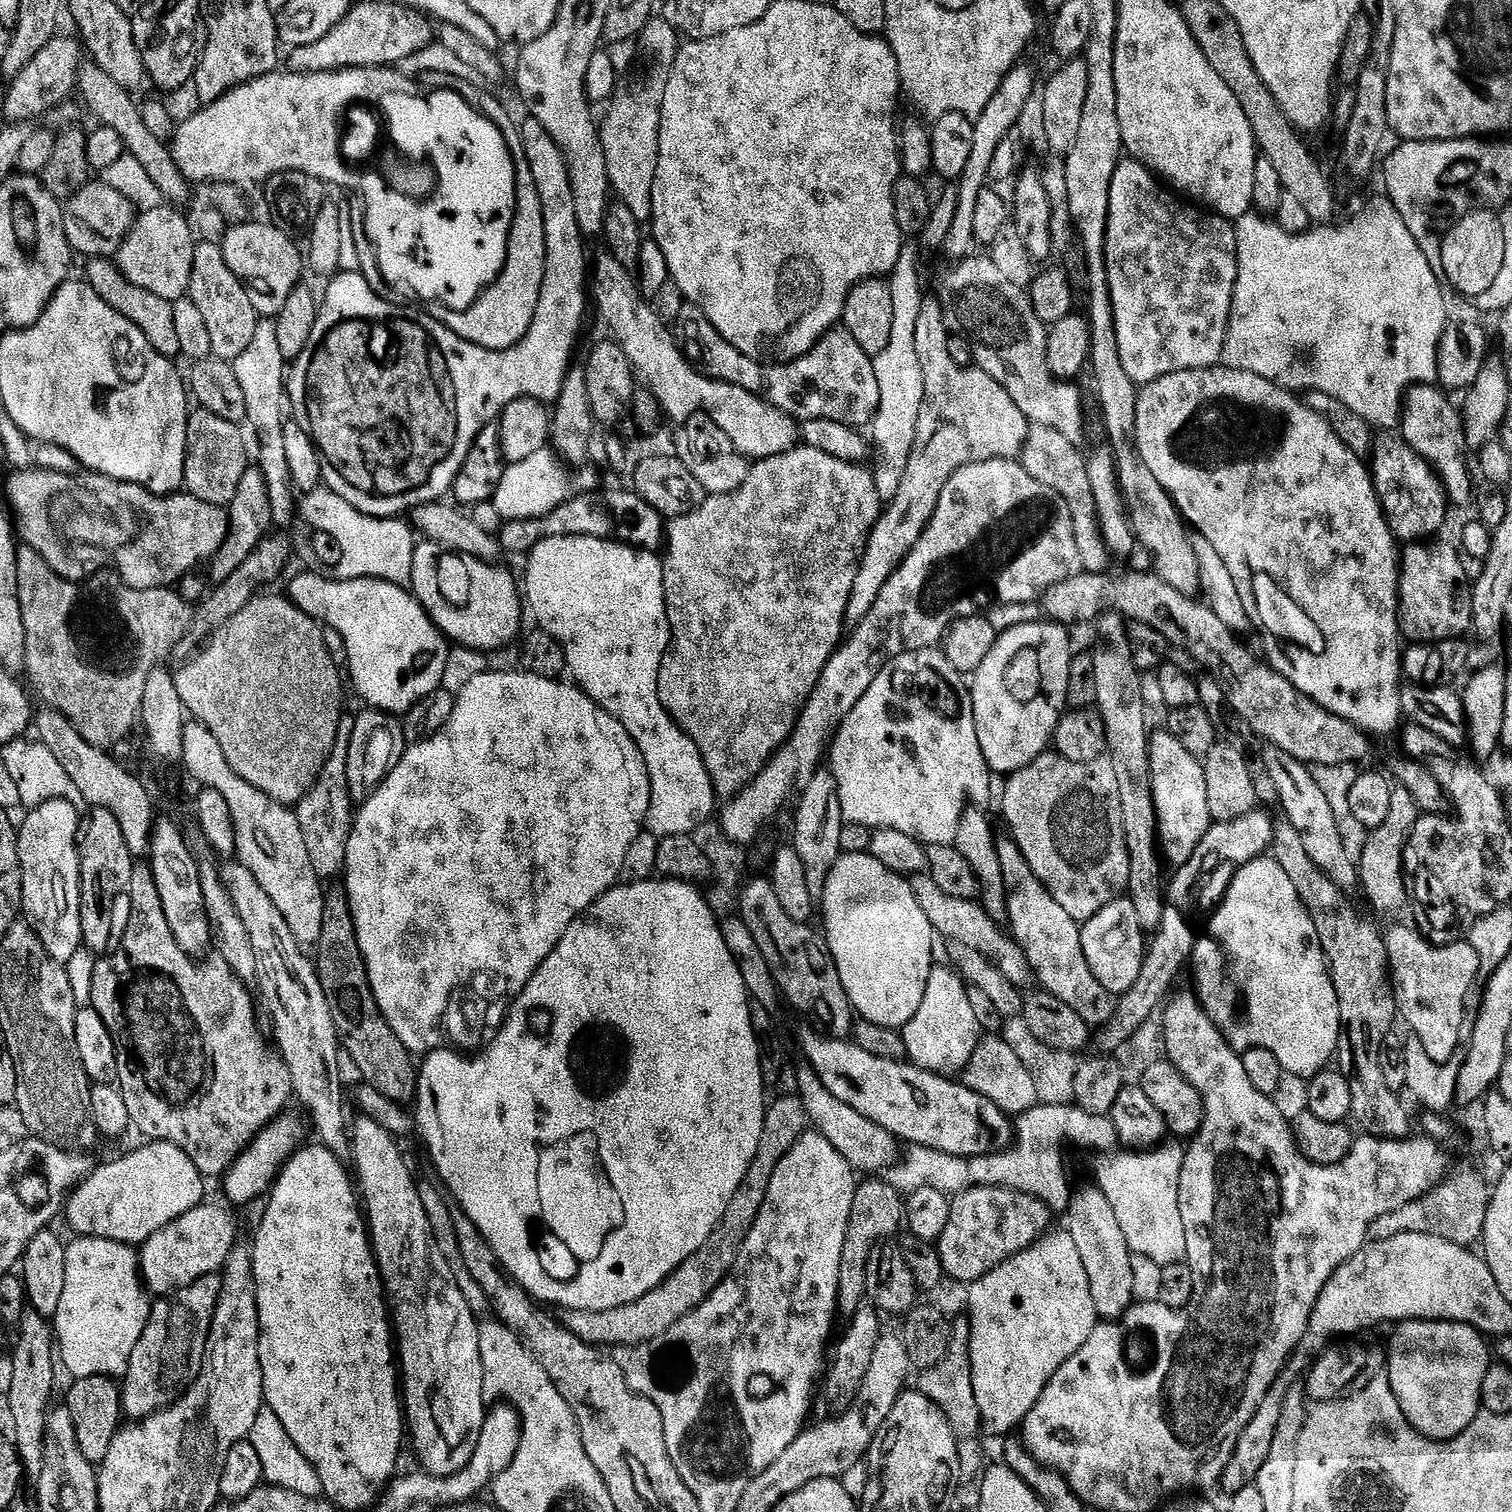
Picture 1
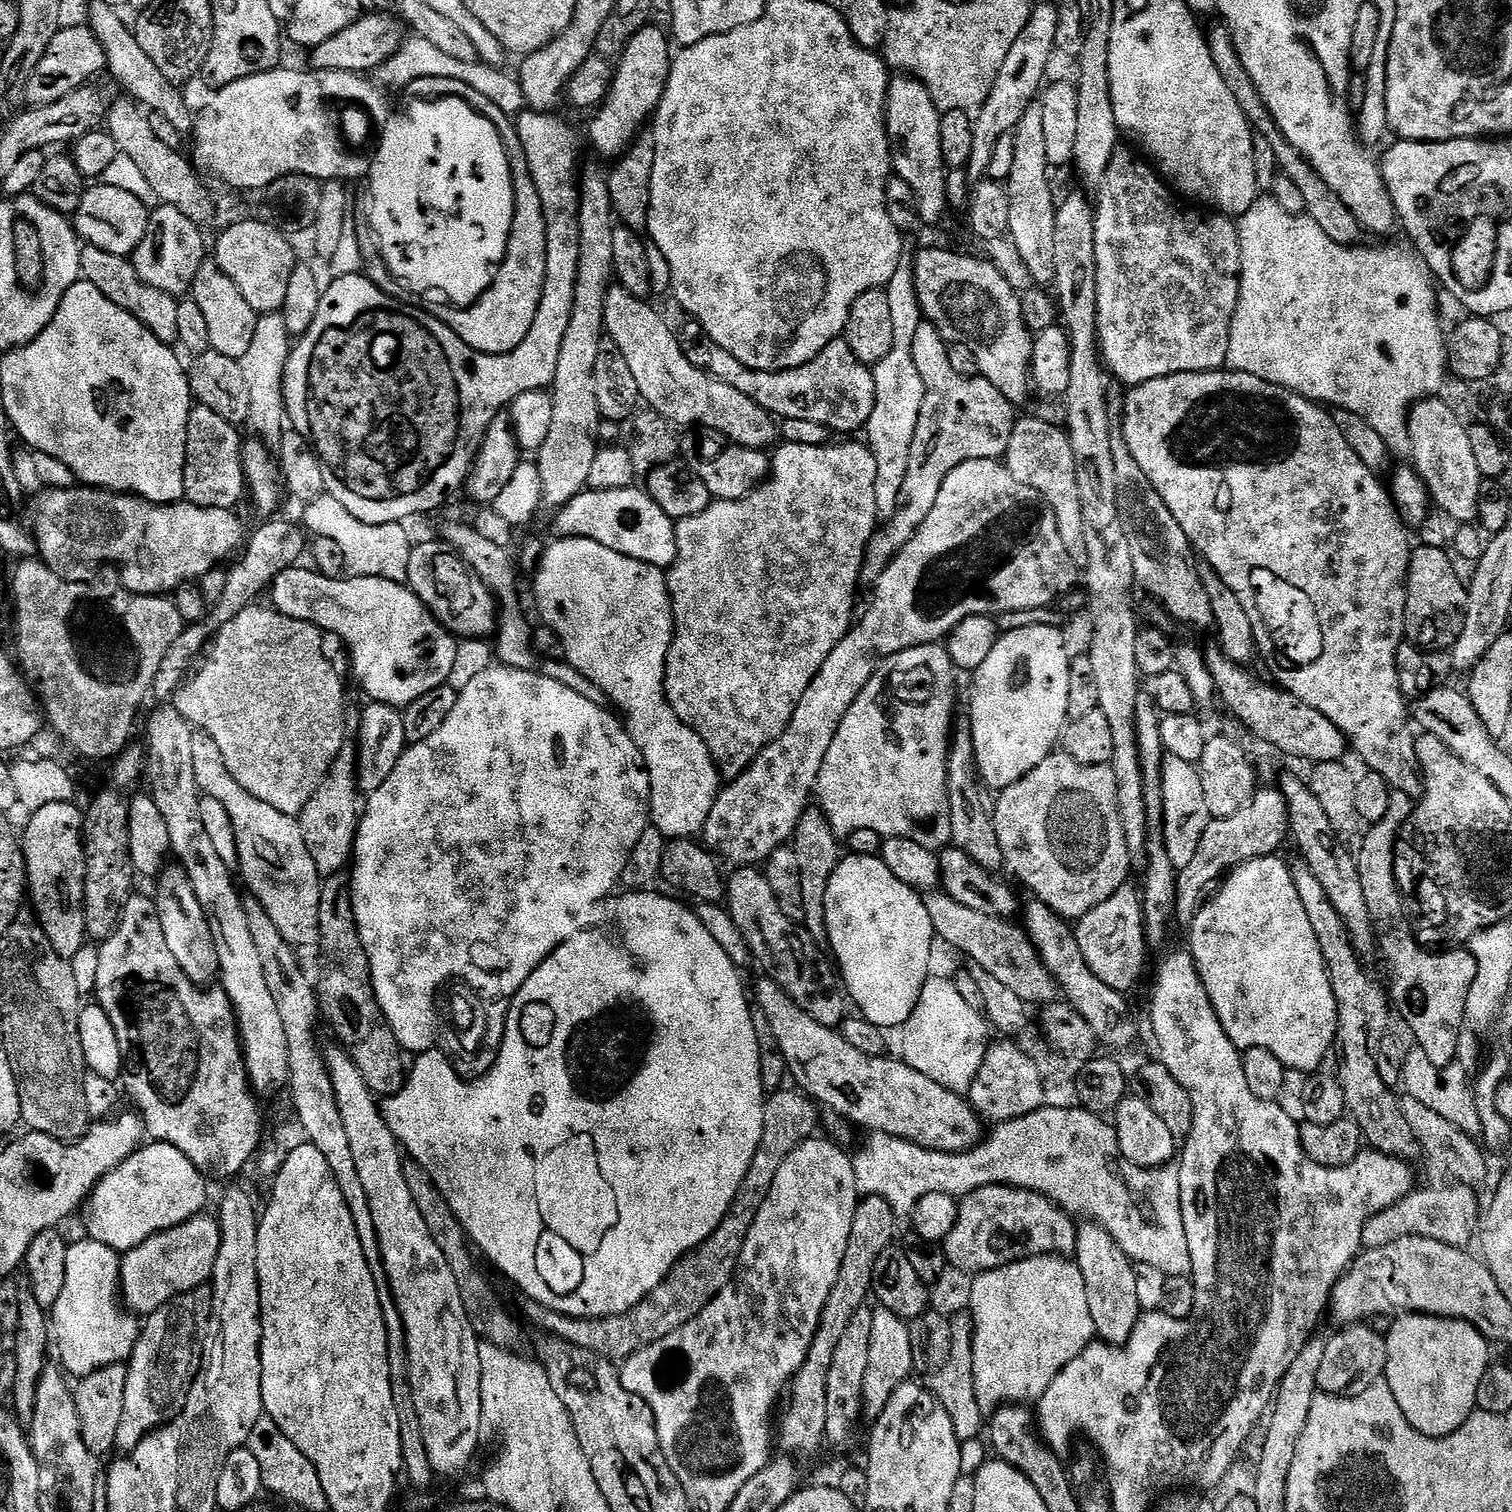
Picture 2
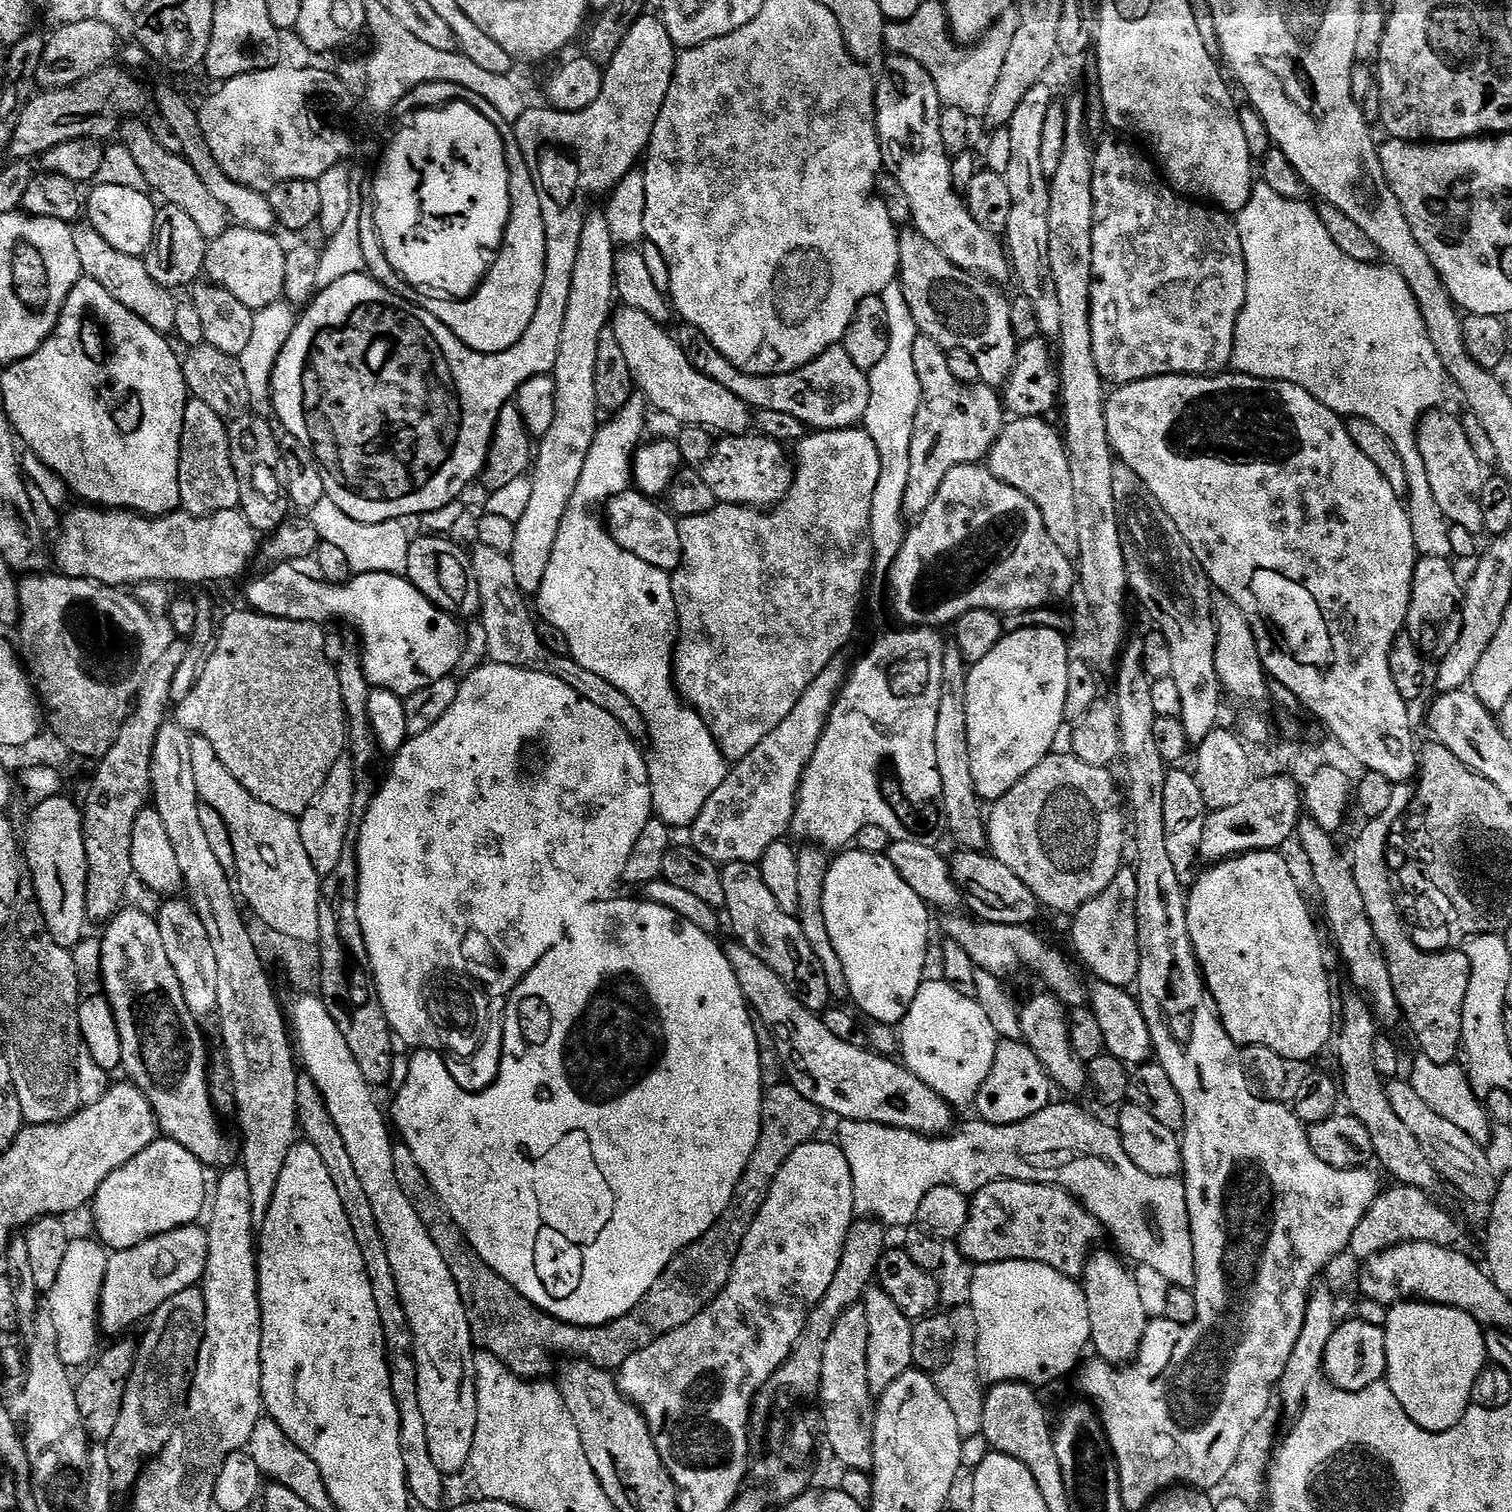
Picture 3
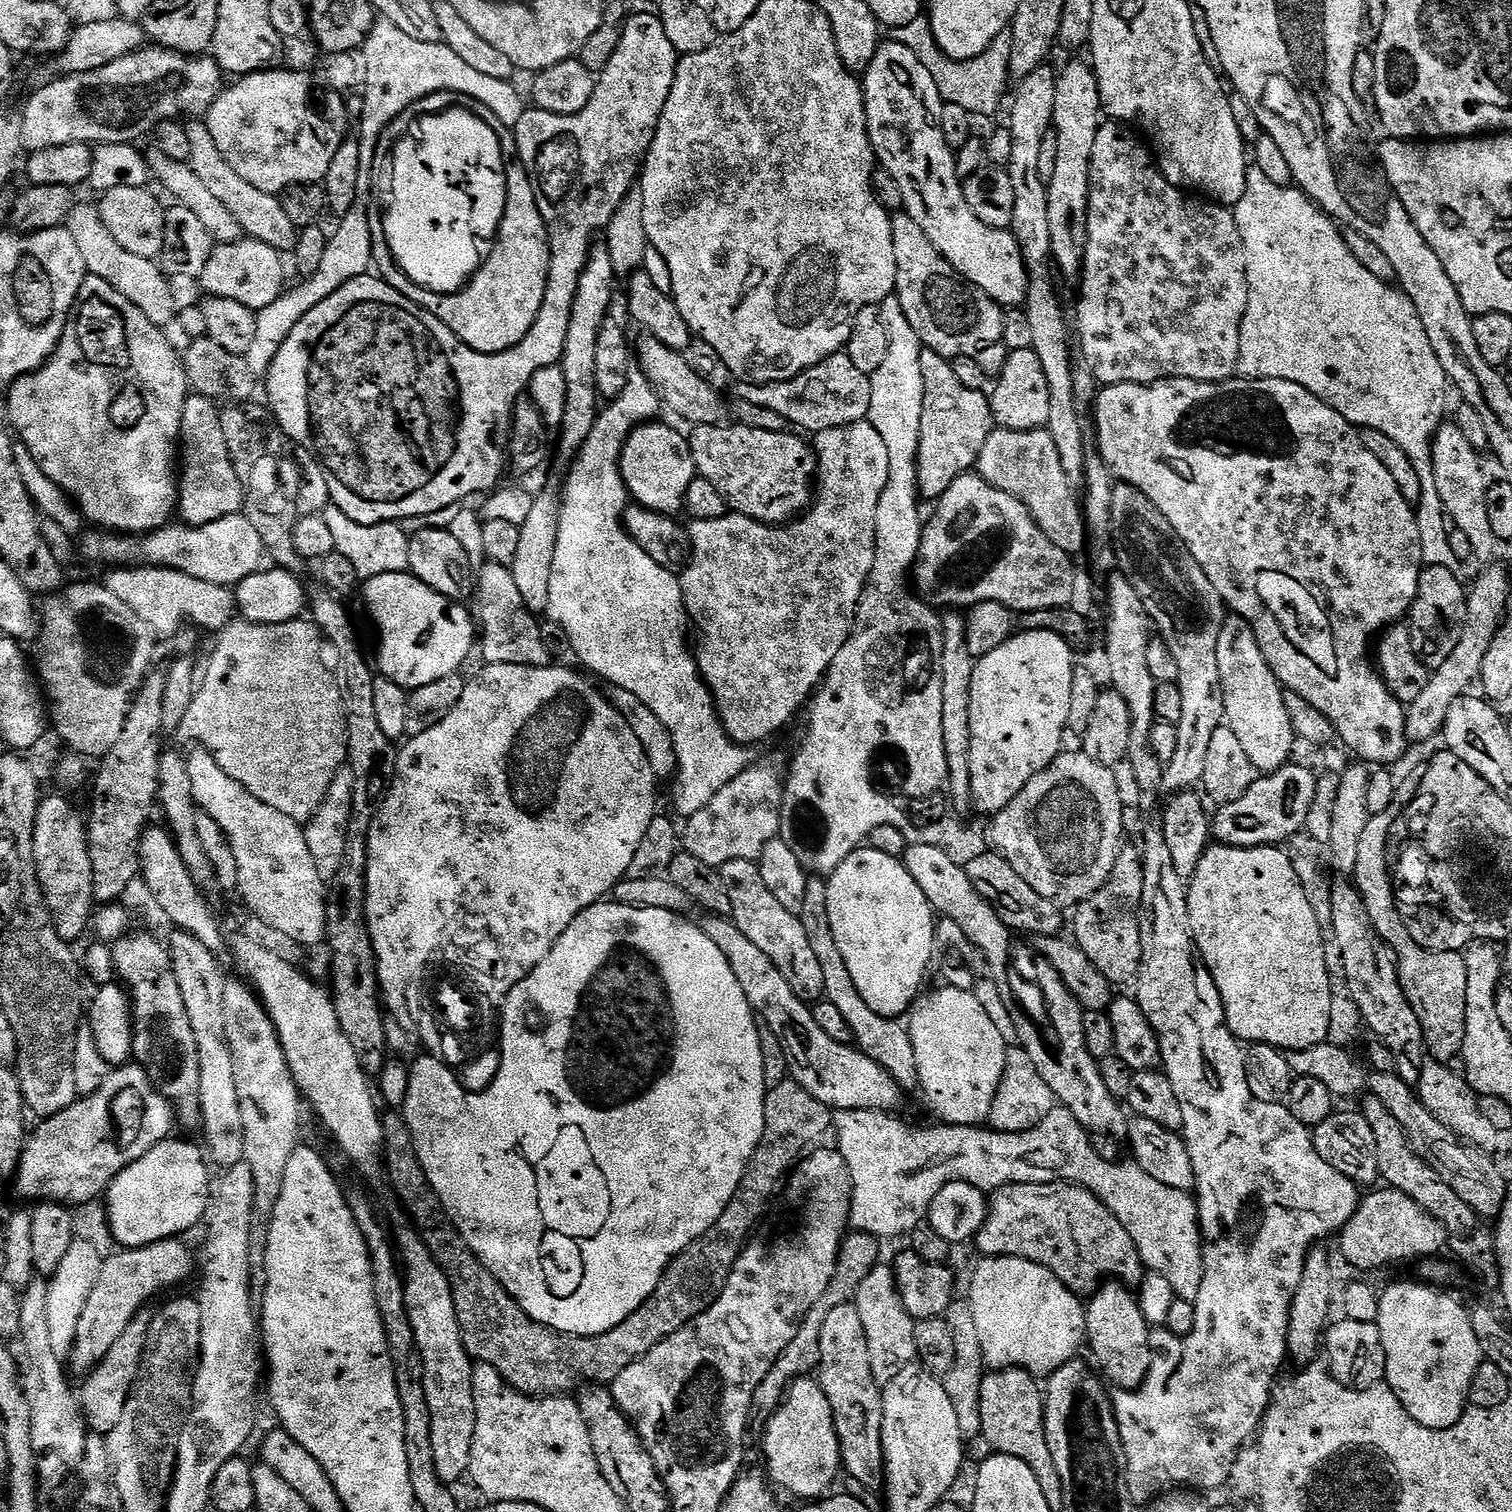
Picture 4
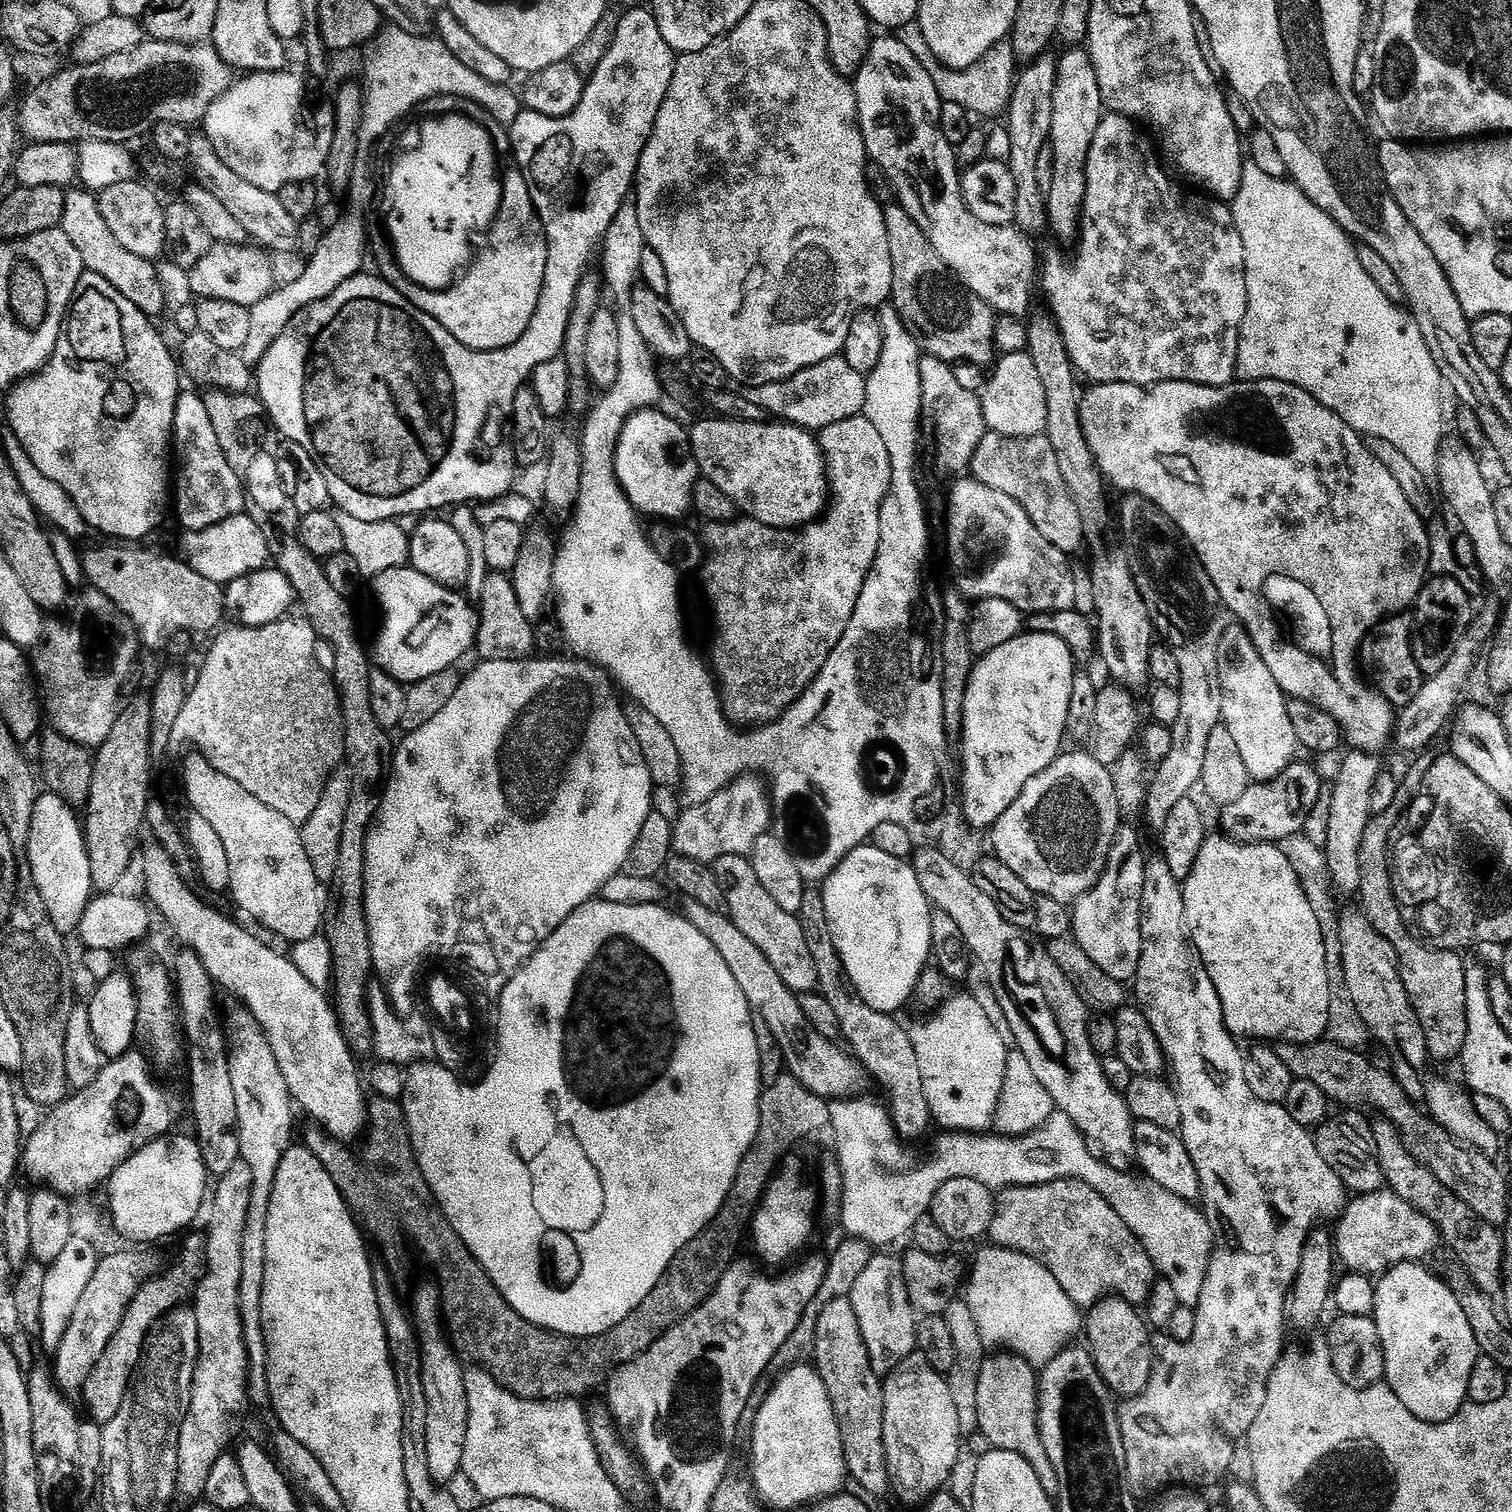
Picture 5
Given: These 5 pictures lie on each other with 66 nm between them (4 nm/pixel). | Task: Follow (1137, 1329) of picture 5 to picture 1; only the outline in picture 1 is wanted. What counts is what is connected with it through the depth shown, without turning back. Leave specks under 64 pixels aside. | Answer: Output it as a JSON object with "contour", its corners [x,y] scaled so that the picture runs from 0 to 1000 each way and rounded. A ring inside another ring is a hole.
{"contour":[[[724,784],[710,788],[706,794],[705,802],[705,814],[710,819],[713,824],[713,830],[716,831],[716,837],[718,837],[718,845],[721,848],[721,858],[724,858],[724,866],[728,874],[735,874],[741,872],[745,865],[748,865],[750,859],[749,839],[747,838],[749,828],[746,826],[745,816],[737,806],[736,798],[731,795],[731,791]]]}

